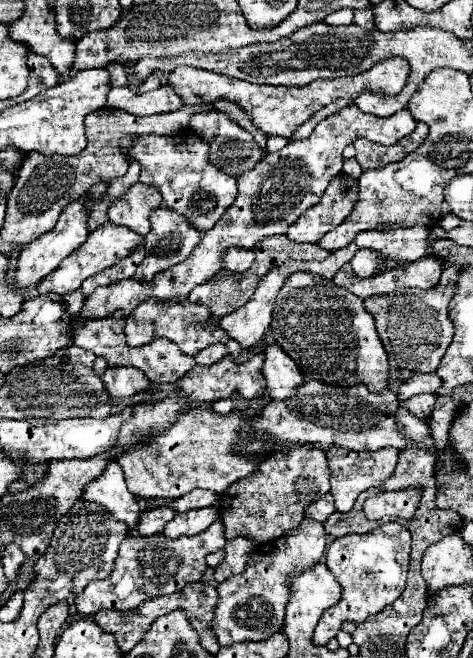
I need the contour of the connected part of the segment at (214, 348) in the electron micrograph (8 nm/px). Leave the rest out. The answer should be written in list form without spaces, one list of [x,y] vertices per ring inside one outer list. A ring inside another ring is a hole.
[[[212,344],[210,348],[204,348],[202,352],[198,352],[196,356],[196,364],[200,366],[208,366],[208,364],[214,364],[218,362],[222,356],[226,356],[226,346],[224,344]]]

